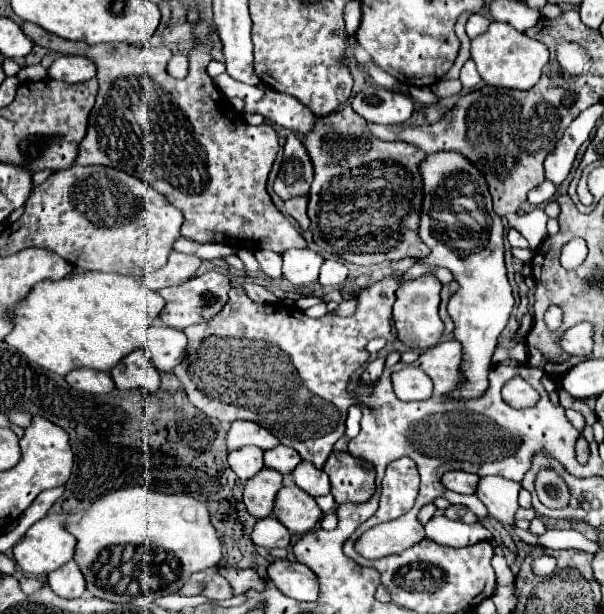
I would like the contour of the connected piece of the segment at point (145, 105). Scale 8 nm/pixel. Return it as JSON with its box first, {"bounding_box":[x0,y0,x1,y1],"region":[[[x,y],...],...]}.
{"bounding_box":[23,22,307,254],"region":[[[25,22],[23,24],[23,32],[39,46],[47,48],[47,50],[53,50],[53,52],[59,52],[59,54],[81,54],[81,56],[87,56],[89,60],[95,62],[97,66],[97,80],[99,80],[99,94],[97,94],[97,102],[91,110],[91,116],[89,116],[89,128],[87,128],[87,136],[85,140],[81,142],[81,150],[79,150],[79,156],[77,156],[77,164],[79,166],[91,166],[91,164],[101,164],[101,166],[111,166],[111,168],[117,168],[117,170],[123,170],[131,176],[137,176],[141,180],[145,180],[147,184],[151,184],[153,190],[161,192],[175,208],[179,208],[185,216],[185,222],[181,226],[181,234],[187,236],[187,238],[193,238],[197,242],[223,242],[227,246],[235,246],[237,250],[239,248],[245,248],[245,250],[273,250],[277,254],[283,254],[291,248],[305,248],[307,242],[305,238],[289,224],[289,220],[275,208],[275,204],[271,202],[267,190],[265,190],[265,184],[267,184],[267,176],[269,176],[269,170],[275,162],[275,156],[277,156],[277,150],[279,150],[279,142],[277,142],[277,134],[273,130],[273,126],[269,124],[261,124],[261,126],[255,126],[251,128],[245,120],[243,120],[243,114],[239,116],[233,106],[229,104],[229,100],[221,94],[221,90],[217,90],[213,86],[213,80],[211,76],[207,74],[207,64],[211,62],[211,48],[213,48],[213,40],[211,40],[211,32],[213,32],[213,26],[209,22],[197,22],[193,29],[194,40],[193,48],[188,56],[189,71],[187,76],[183,80],[175,80],[167,74],[167,62],[171,60],[171,50],[167,46],[129,46],[129,44],[97,44],[97,46],[87,46],[83,42],[69,42],[69,40],[63,40],[59,36],[53,36],[49,32],[45,32],[43,28],[35,26],[35,24],[29,24]]]}

